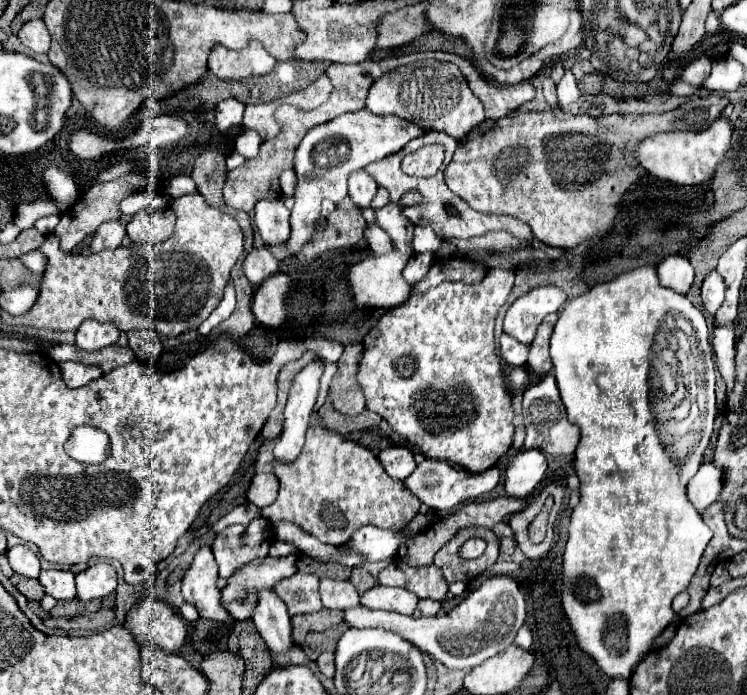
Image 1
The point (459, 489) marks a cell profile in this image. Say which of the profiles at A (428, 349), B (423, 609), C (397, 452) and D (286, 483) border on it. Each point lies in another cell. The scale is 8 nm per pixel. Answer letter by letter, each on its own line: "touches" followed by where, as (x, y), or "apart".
A: touches (461, 468)
B: apart
C: touches (410, 473)
D: touches (410, 492)

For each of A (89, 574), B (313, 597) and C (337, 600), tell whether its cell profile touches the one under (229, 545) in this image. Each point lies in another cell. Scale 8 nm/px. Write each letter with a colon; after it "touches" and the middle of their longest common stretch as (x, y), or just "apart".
A: apart
B: apart
C: apart

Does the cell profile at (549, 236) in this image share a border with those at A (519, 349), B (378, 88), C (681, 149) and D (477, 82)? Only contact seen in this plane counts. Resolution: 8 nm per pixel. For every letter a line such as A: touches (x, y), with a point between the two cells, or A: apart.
A: apart
B: touches (471, 130)
C: touches (636, 159)
D: touches (500, 117)

